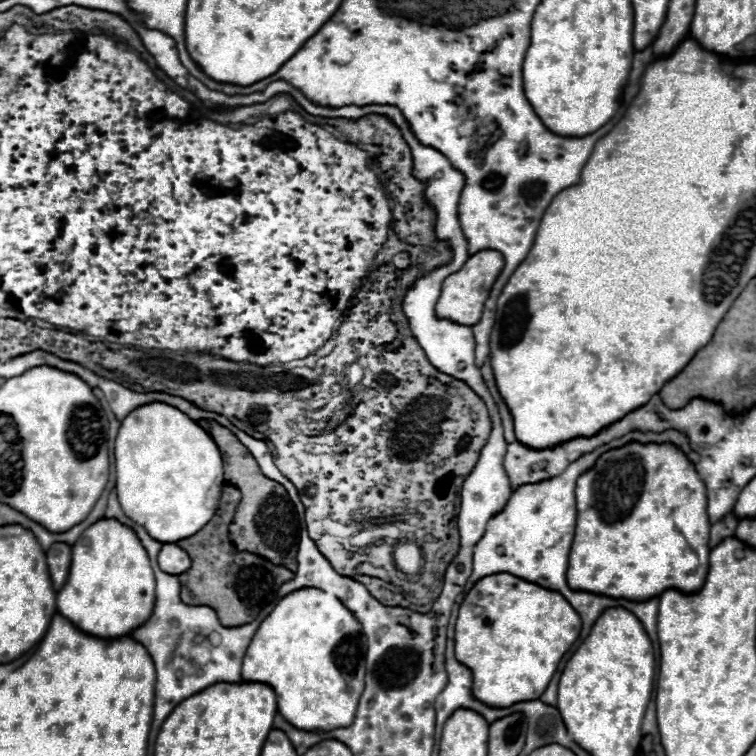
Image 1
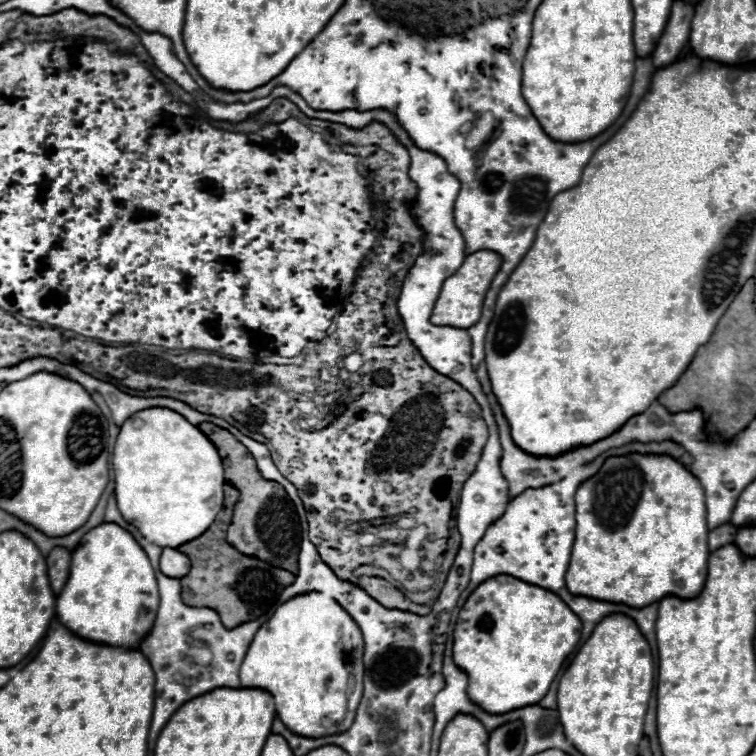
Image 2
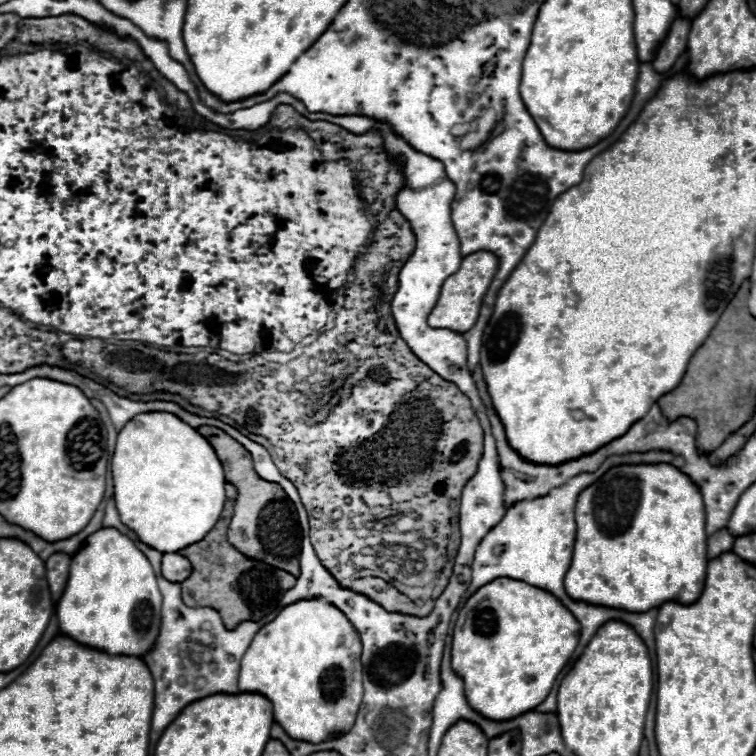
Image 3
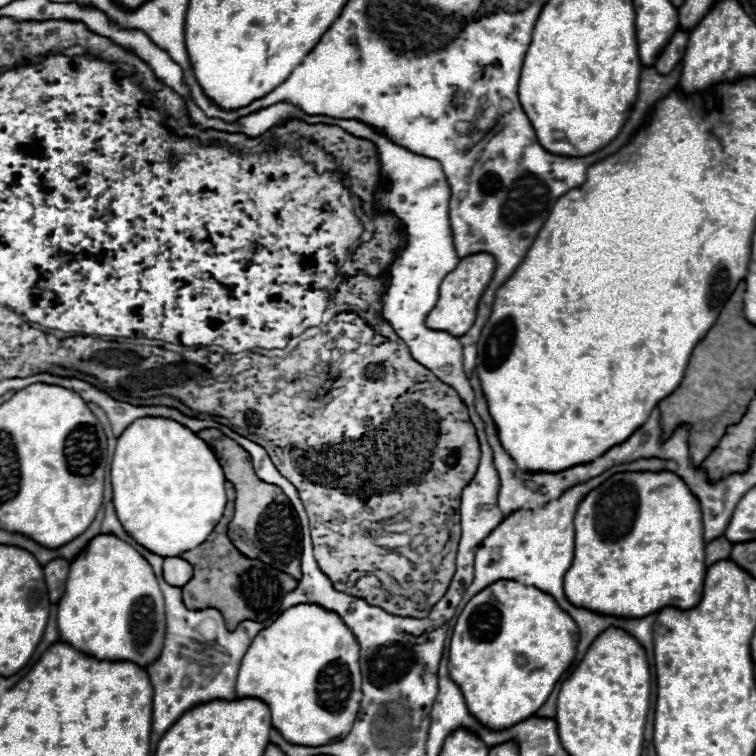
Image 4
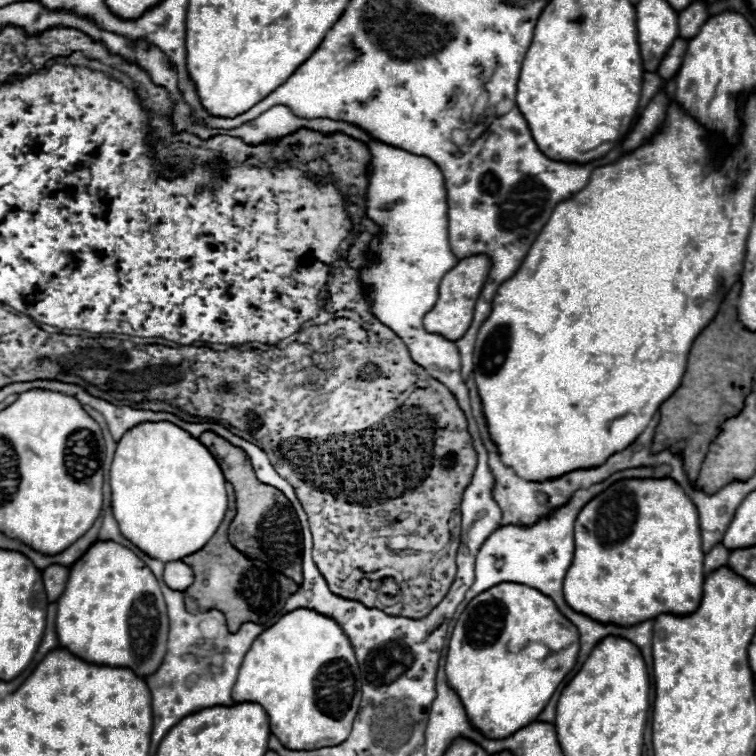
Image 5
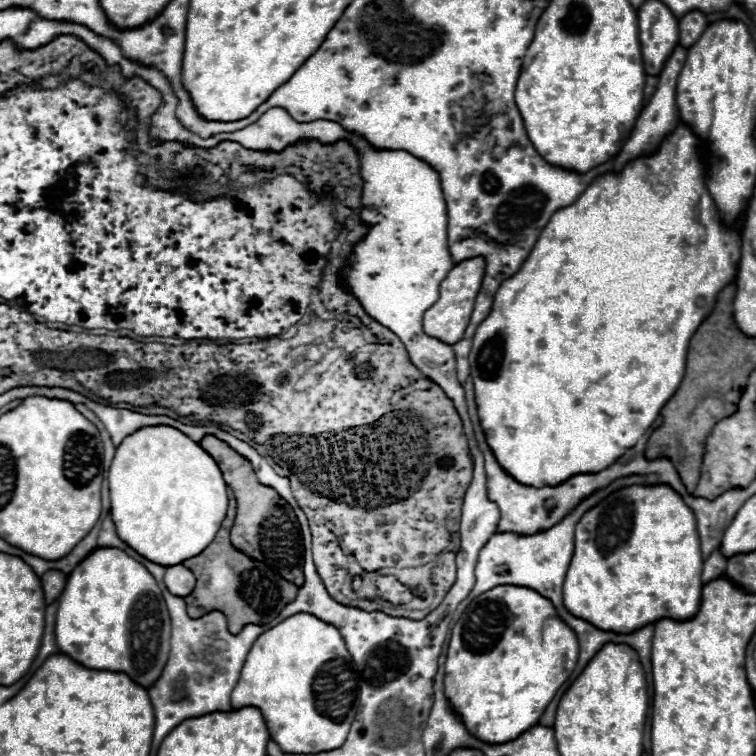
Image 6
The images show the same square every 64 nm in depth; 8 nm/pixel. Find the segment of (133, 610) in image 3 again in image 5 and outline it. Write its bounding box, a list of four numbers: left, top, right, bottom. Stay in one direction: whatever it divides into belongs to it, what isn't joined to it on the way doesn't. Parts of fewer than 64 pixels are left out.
[56,540,168,678]

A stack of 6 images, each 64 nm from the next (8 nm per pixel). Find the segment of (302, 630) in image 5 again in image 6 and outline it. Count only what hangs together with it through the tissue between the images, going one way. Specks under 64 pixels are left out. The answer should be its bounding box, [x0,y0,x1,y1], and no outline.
[232,612,360,754]

